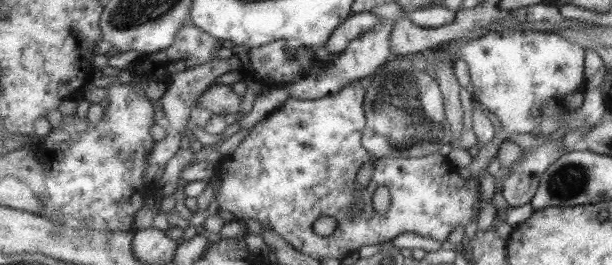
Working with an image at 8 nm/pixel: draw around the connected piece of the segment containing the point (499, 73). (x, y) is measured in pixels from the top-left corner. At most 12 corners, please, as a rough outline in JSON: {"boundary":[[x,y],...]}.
{"boundary":[[505,27],[458,48],[503,128],[463,178],[587,85],[585,49]]}

